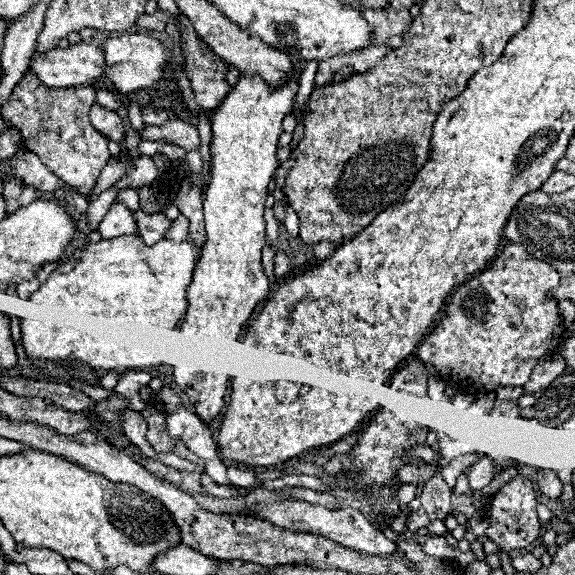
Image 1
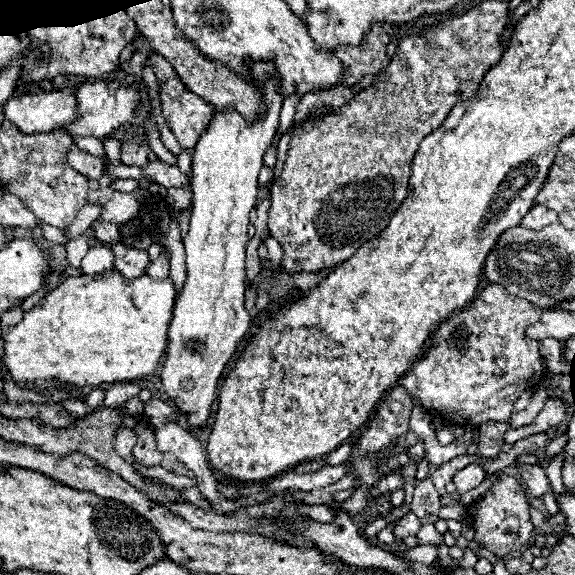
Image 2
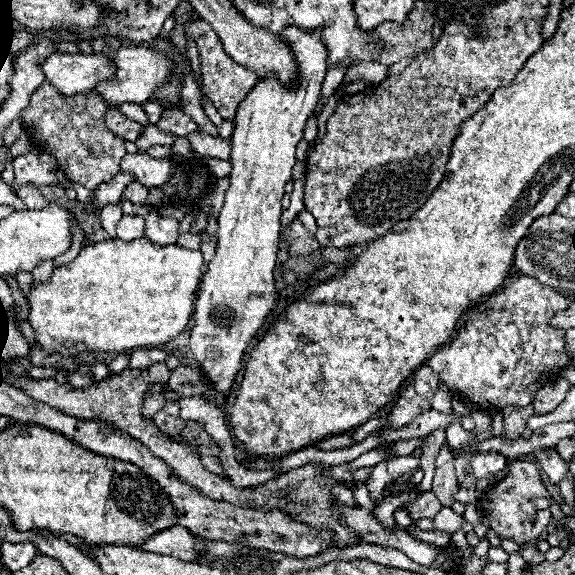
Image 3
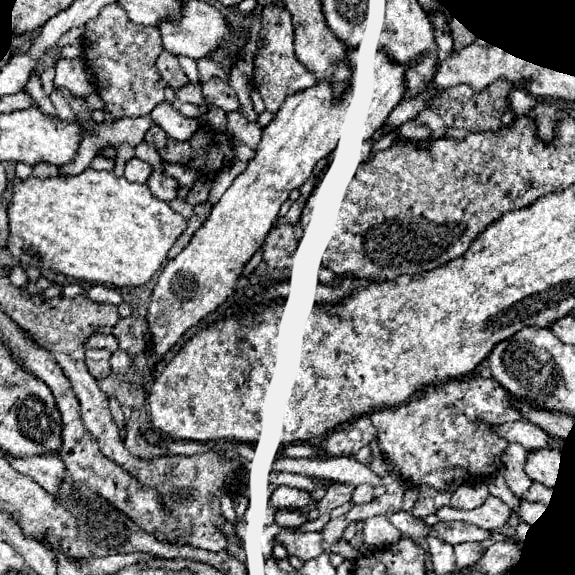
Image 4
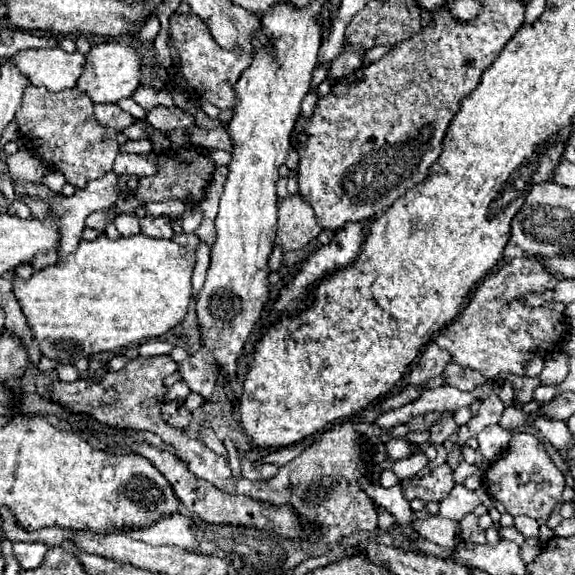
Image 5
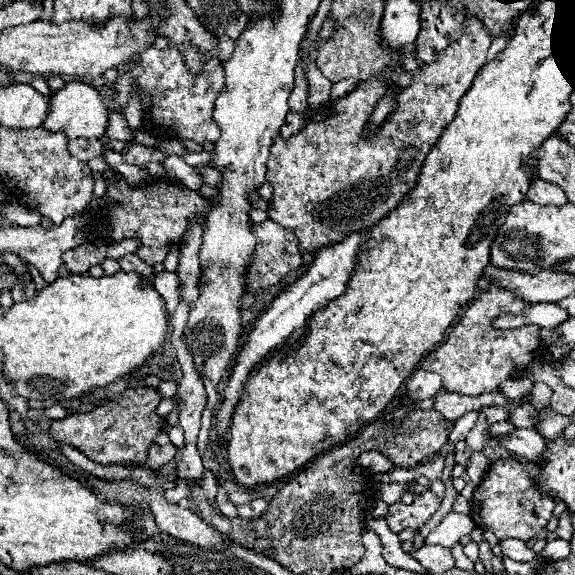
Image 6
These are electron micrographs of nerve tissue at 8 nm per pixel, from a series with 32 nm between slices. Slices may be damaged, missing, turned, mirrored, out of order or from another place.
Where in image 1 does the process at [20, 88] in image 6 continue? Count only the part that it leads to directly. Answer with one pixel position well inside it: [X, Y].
[85, 64]

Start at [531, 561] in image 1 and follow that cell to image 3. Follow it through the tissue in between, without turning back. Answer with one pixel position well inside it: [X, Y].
[531, 554]

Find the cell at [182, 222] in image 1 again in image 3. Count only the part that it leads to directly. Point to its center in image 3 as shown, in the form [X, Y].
[191, 241]

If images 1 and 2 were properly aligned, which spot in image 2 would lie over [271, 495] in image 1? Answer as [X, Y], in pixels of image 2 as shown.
[261, 508]

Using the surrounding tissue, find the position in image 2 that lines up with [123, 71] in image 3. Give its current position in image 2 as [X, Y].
[81, 107]

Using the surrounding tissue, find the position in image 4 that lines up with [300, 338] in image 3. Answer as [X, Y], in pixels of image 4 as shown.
[243, 338]

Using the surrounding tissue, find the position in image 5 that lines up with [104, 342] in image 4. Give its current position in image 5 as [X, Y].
[172, 392]

